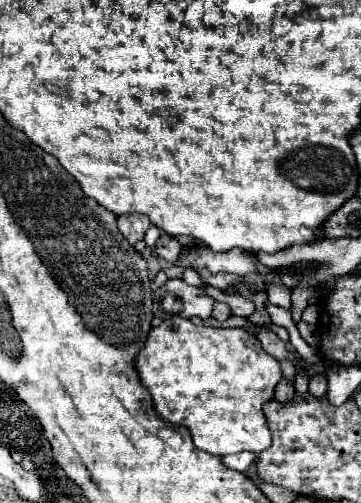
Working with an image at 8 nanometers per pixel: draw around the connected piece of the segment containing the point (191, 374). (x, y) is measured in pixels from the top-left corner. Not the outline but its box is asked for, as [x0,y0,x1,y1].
[135,318,281,456]

